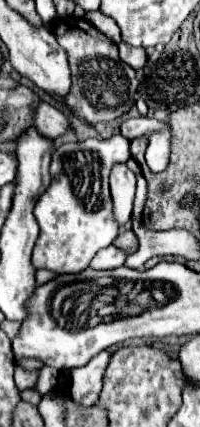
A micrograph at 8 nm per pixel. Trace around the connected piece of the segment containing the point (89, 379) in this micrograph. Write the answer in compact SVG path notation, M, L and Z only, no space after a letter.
M101 352L101 356L95 356L85 368L73 368L71 370L71 388L69 396L77 406L93 406L99 392L101 392L101 378L105 374L109 362L109 352Z

